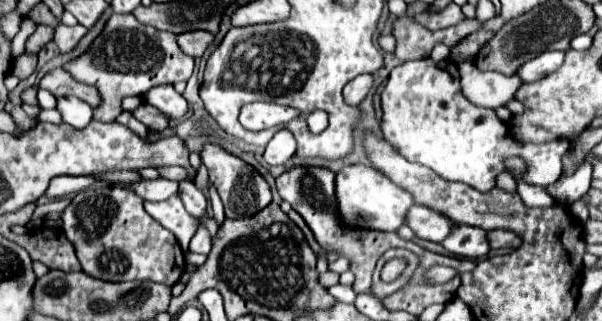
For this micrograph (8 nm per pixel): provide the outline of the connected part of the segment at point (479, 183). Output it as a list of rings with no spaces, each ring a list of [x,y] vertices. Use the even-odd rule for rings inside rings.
[[[419,59],[397,65],[387,79],[381,107],[383,135],[407,161],[421,163],[447,181],[461,181],[479,191],[495,187],[495,177],[505,169],[503,161],[511,155],[529,161],[529,183],[547,187],[561,177],[561,157],[571,147],[567,139],[547,143],[523,143],[515,139],[507,123],[493,109],[477,107],[463,97],[457,65],[449,59],[443,63]]]

